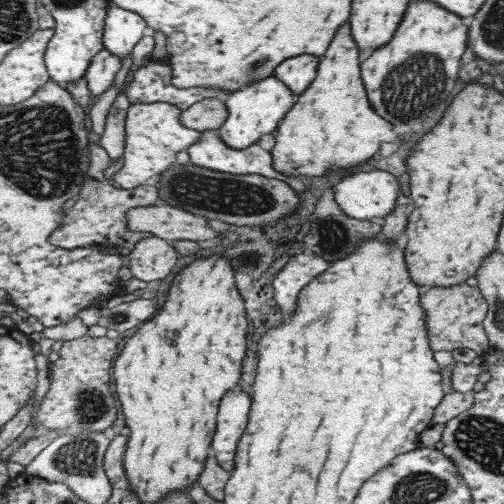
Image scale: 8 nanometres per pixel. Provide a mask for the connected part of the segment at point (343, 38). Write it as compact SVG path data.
M343 24L343 28L337 28L337 32L333 35L325 52L318 57L315 78L301 94L295 96L290 110L274 130L275 143L271 147L270 154L271 168L275 172L285 174L285 176L321 176L327 170L331 170L331 166L335 166L339 170L355 168L355 166L363 164L365 160L373 158L375 152L379 150L381 142L395 143L402 137L397 131L393 131L390 123L381 120L371 110L360 77L361 58L359 48L351 38L349 24Z

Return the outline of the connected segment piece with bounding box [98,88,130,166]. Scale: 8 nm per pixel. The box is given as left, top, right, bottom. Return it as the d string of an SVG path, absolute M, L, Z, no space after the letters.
M121 88L121 91L115 95L115 99L108 109L108 114L105 116L105 124L98 144L111 160L109 166L115 163L118 156L122 156L124 148L123 122L129 105L129 101L123 94L123 88Z

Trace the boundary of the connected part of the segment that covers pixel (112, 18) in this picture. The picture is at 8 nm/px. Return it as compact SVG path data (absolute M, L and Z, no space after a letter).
M107 4L107 14L103 18L102 48L109 50L119 60L127 58L134 44L143 33L147 31L144 20L135 14L115 6Z

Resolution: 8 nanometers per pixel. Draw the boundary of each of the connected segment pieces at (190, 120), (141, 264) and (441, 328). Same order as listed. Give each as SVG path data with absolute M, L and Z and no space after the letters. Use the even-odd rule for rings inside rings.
M207 97L188 106L179 114L179 121L191 130L216 130L227 119L223 99Z
M155 235L135 242L127 256L131 276L151 285L165 278L178 258L171 244Z
M461 282L457 286L433 286L427 290L421 298L419 304L425 312L424 328L428 348L431 352L448 351L453 352L461 348L474 351L477 357L491 350L488 347L488 340L483 331L482 322L487 315L487 303L477 287L469 286Z

